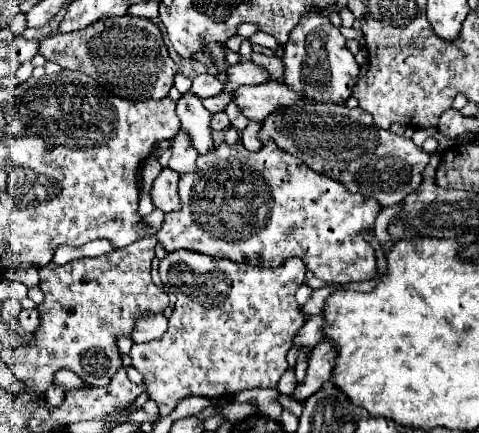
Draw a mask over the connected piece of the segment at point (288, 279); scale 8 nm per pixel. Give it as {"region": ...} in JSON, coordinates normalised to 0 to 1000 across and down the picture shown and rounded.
{"region":[[[384,575],[351,584],[334,603],[338,658],[367,681],[351,764],[334,783],[296,797],[280,792],[271,806],[276,848],[305,871],[305,908],[330,931],[334,958],[355,958],[372,926],[392,912],[455,921],[526,894],[576,894],[601,852],[597,815],[610,801],[610,783],[639,741],[614,691],[618,667],[635,654],[635,630],[639,612],[622,594],[593,603],[576,621],[551,621]]]}

